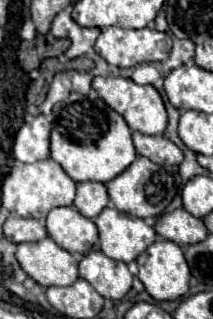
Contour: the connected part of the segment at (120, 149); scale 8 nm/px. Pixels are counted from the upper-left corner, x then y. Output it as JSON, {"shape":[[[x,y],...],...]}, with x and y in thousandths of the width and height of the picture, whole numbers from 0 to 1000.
{"shape":[[[338,292],[310,317],[254,335],[235,492],[291,517],[291,530],[357,567],[469,567],[507,574],[563,549],[629,498],[638,467],[620,448],[610,398],[582,367],[516,342],[479,310],[413,310]]]}

